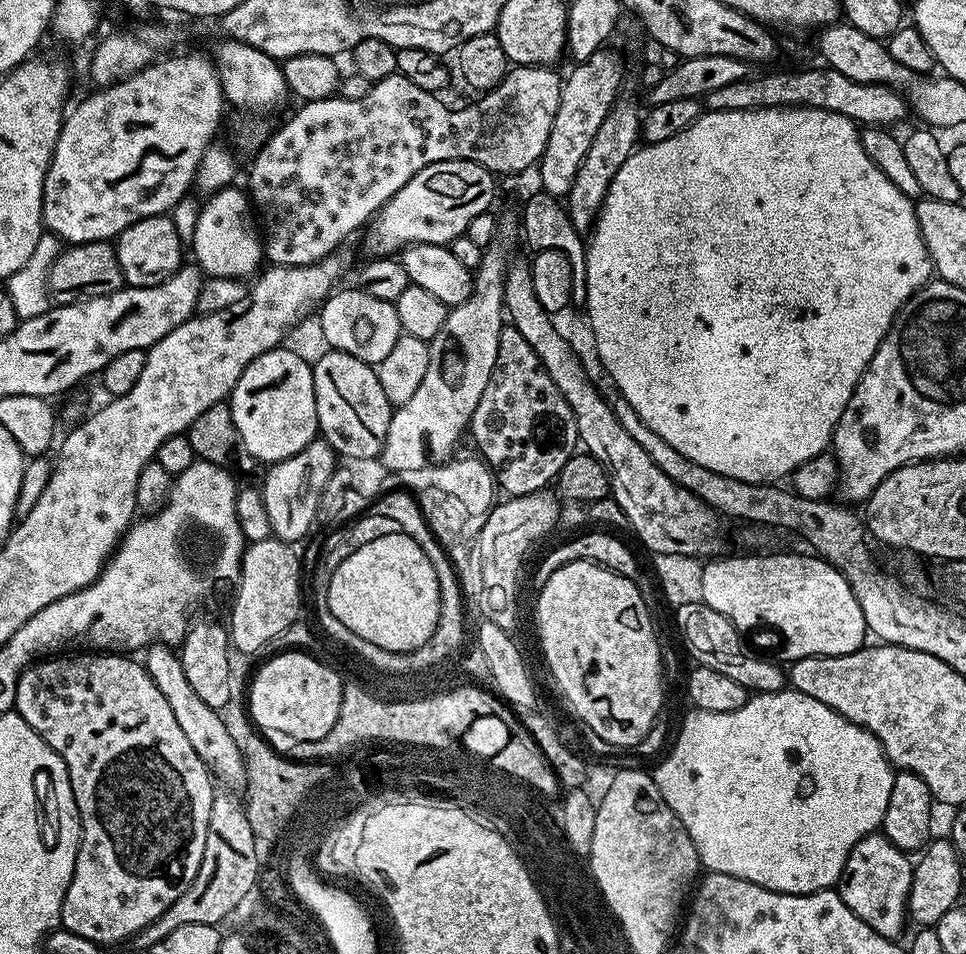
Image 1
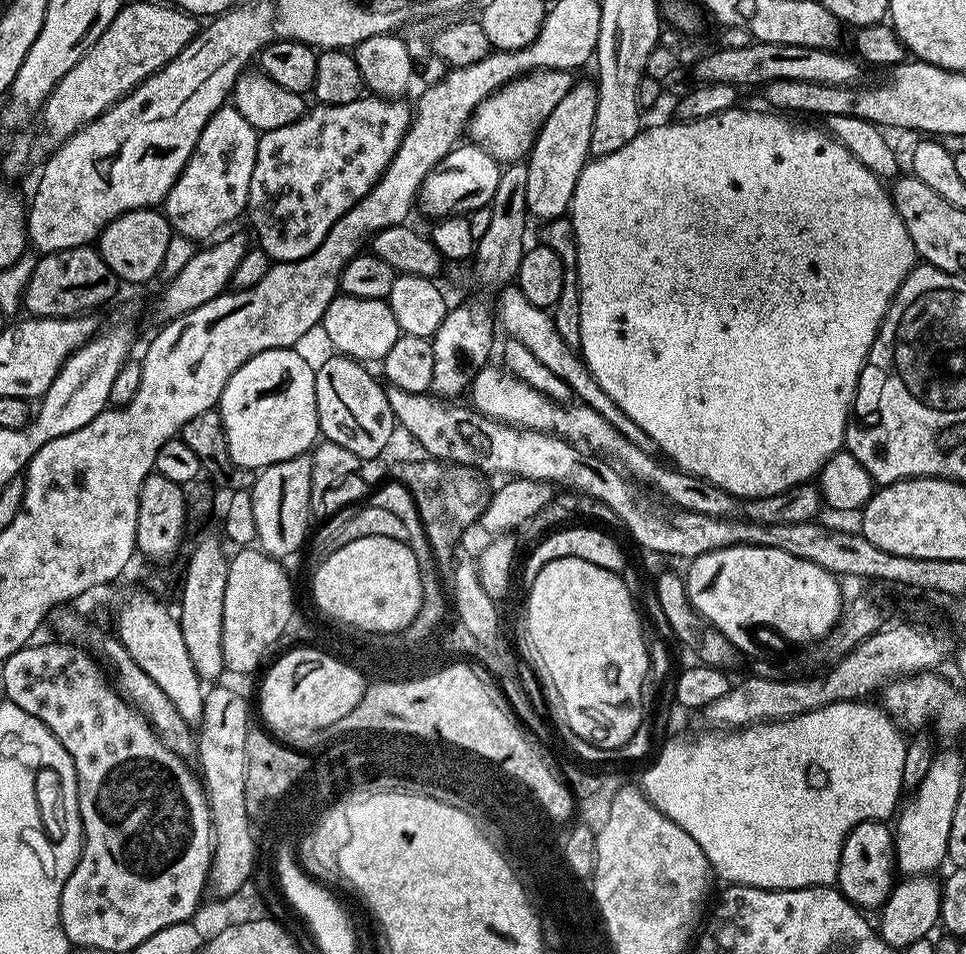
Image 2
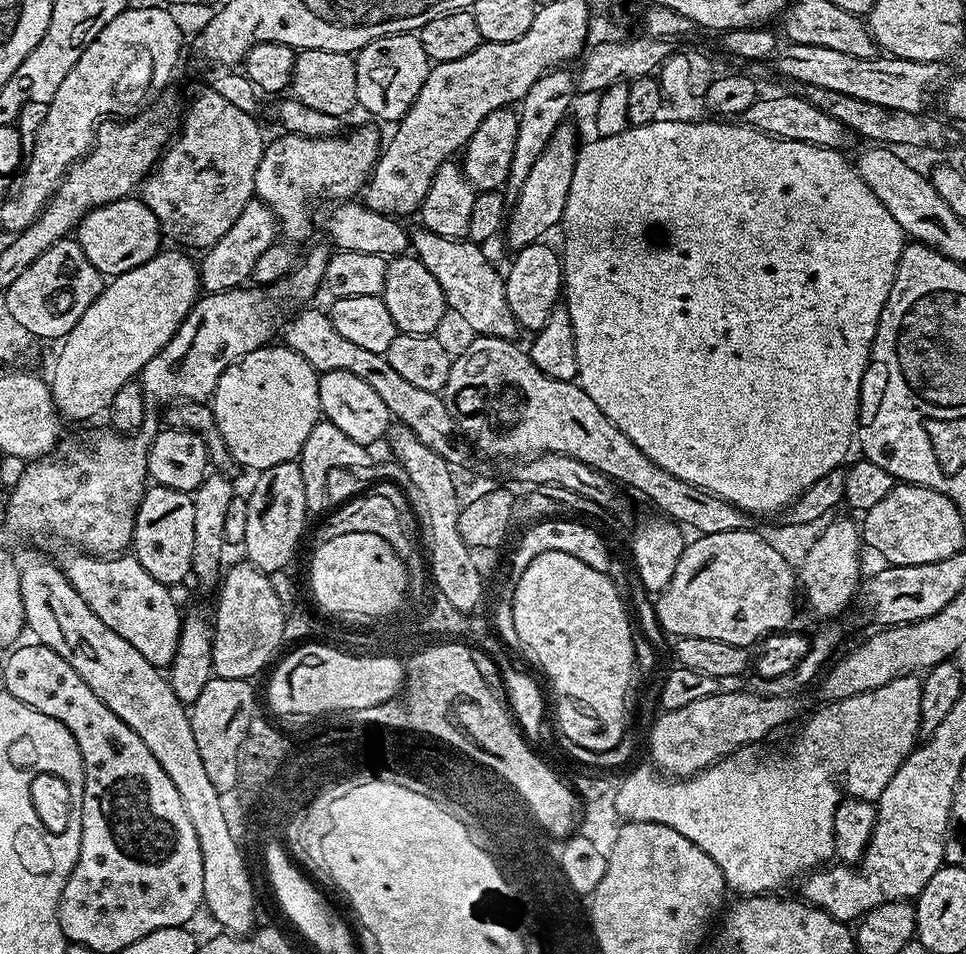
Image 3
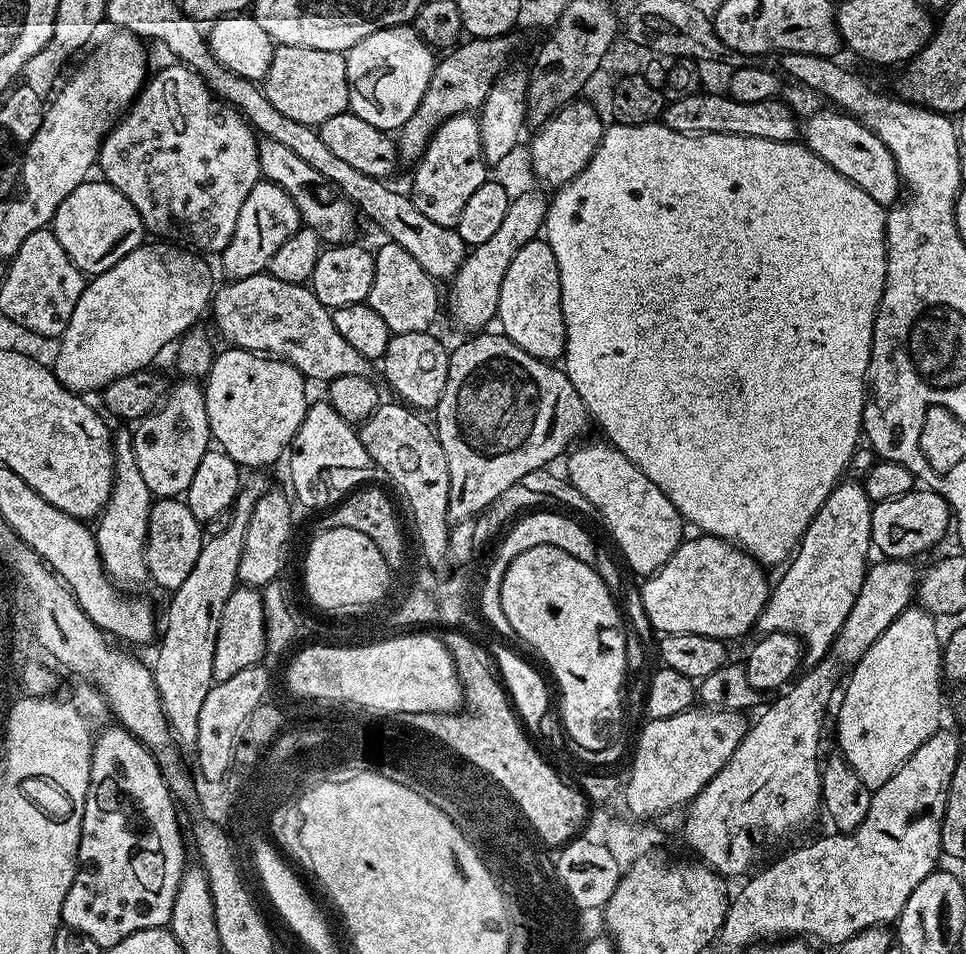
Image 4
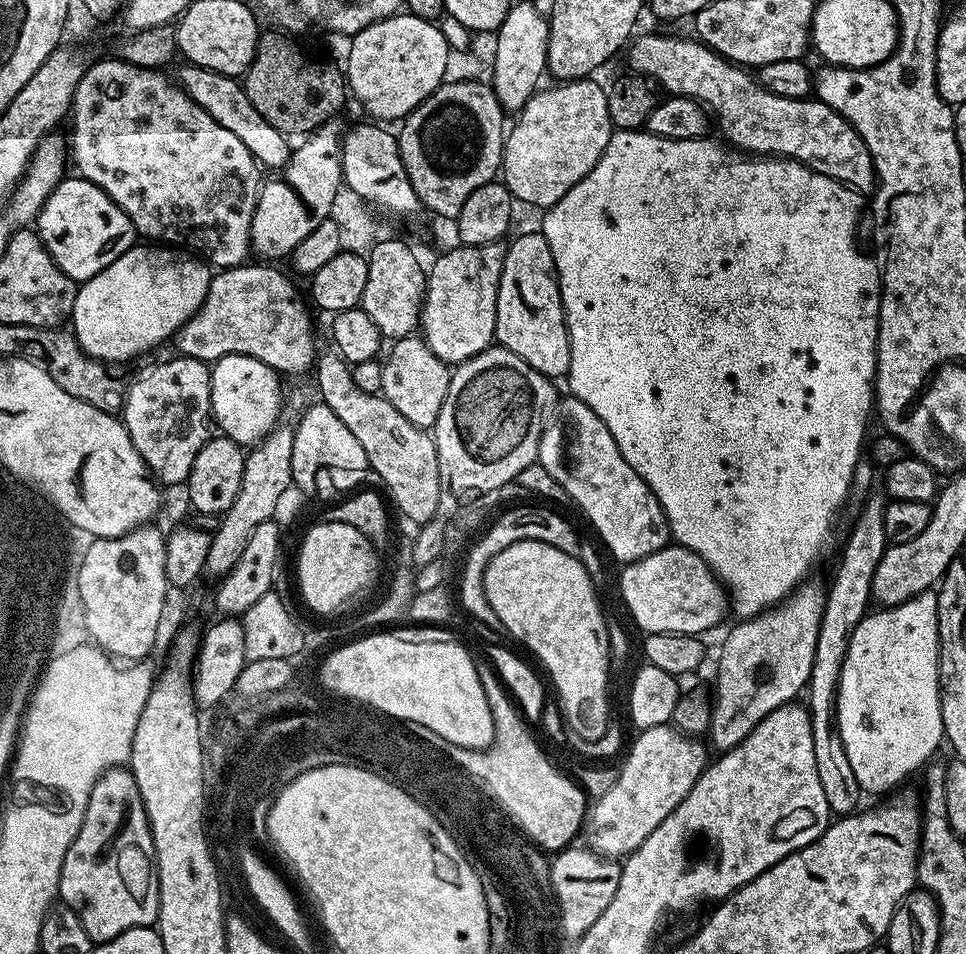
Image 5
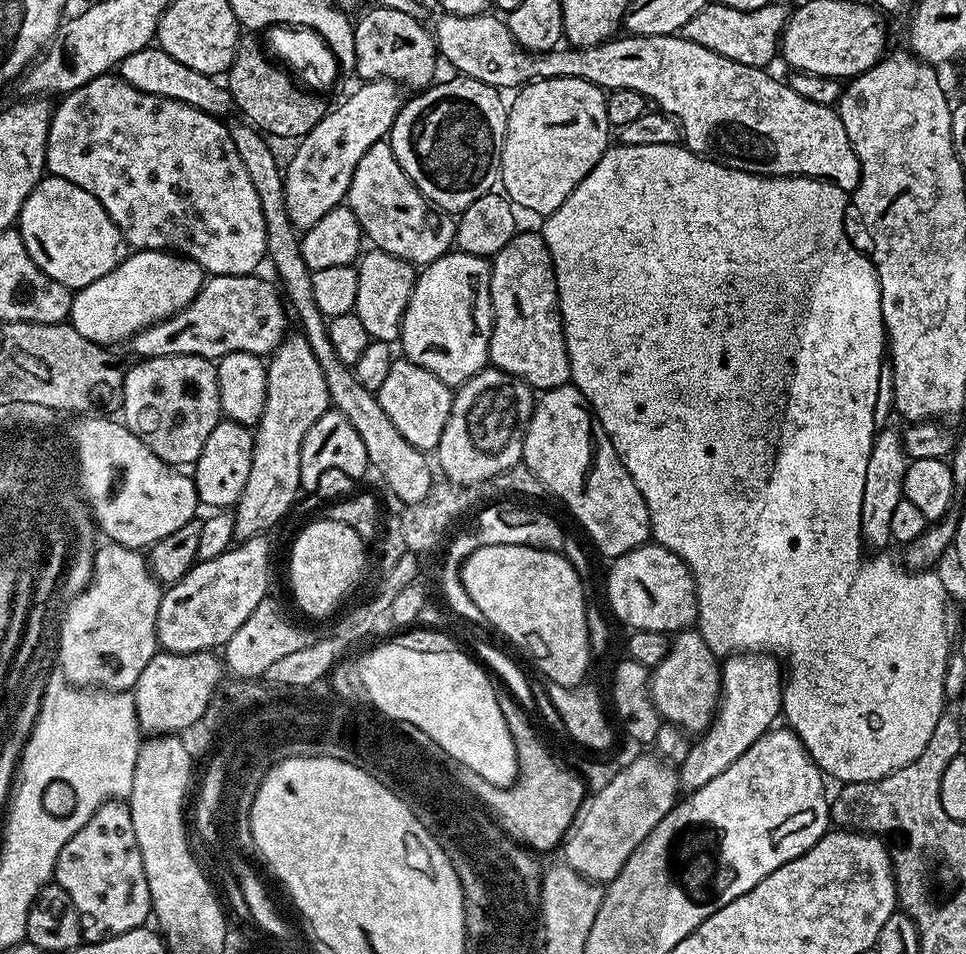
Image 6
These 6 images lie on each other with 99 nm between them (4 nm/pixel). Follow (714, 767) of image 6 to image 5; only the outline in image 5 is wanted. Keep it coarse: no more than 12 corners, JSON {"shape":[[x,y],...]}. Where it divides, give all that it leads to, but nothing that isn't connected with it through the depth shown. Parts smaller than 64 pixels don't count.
{"shape":[[801,583],[729,630],[706,733],[723,754],[805,691],[826,599]]}

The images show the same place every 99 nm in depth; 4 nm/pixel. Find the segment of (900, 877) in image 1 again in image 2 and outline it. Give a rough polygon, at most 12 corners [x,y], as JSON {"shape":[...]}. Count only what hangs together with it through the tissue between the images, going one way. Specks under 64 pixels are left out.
{"shape":[[854,826],[838,891],[860,910],[883,908],[894,887],[894,832]]}

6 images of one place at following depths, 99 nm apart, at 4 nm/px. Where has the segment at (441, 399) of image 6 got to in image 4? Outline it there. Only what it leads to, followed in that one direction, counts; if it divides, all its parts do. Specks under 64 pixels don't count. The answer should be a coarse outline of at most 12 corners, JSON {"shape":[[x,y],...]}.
{"shape":[[431,331],[389,335],[384,376],[403,403],[434,410],[449,349]]}

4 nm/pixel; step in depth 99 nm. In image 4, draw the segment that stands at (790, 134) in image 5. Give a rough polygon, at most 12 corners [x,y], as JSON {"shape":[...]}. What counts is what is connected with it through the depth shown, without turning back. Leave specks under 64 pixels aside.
{"shape":[[840,110],[816,112],[802,140],[885,206],[898,166],[882,138]]}

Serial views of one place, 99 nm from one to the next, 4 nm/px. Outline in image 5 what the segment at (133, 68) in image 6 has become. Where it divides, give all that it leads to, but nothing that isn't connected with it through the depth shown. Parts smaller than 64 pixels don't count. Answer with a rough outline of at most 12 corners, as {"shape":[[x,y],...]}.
{"shape":[[184,62],[174,80],[257,165],[283,169],[289,141],[243,83]]}

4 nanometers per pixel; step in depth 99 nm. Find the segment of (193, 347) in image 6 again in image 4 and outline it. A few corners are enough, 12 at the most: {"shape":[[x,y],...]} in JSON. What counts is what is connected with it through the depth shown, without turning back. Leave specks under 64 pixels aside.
{"shape":[[267,274],[215,289],[233,348],[309,381],[373,375],[311,287]]}

